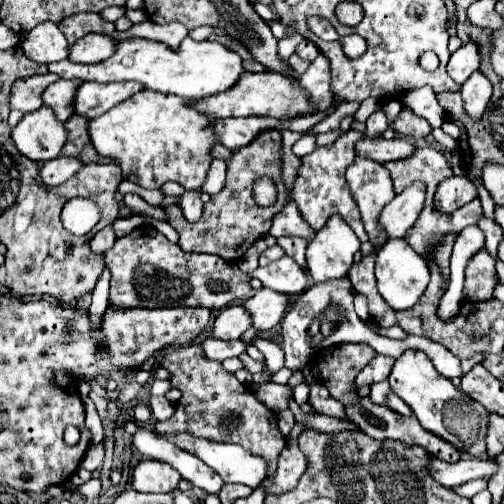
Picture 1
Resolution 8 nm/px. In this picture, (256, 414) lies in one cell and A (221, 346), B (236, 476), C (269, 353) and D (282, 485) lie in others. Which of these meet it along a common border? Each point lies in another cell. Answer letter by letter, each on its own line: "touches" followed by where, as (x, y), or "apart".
A: touches (206, 355)
B: touches (220, 441)
C: apart
D: touches (280, 453)

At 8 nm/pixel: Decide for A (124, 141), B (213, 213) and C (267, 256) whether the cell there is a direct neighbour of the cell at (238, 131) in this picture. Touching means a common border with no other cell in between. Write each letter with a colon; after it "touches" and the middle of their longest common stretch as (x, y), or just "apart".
A: touches (214, 132)
B: touches (257, 137)
C: apart

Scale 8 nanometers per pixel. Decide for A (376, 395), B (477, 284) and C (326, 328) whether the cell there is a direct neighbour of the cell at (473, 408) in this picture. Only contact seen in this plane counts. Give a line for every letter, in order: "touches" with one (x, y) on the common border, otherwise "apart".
A: touches (399, 397)
B: apart
C: touches (427, 357)

